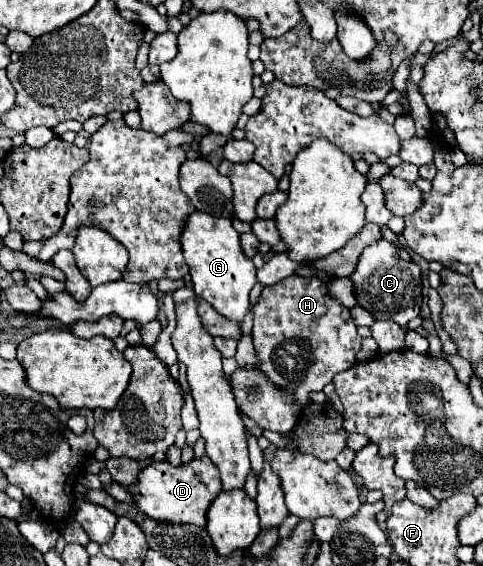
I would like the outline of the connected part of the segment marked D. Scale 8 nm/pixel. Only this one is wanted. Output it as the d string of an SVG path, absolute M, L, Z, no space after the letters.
M208 456L194 458L190 464L182 464L180 468L174 468L168 460L162 460L146 466L138 476L138 484L128 486L128 490L134 494L136 506L146 516L158 522L184 522L204 528L208 506L220 492L220 470L208 462Z

